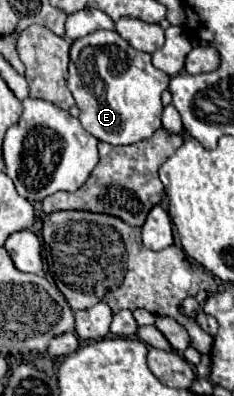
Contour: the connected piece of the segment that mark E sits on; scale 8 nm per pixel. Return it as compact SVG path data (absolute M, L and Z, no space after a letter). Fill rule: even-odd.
M94 31L80 37L70 47L68 89L80 107L82 127L98 141L110 145L132 145L150 139L162 127L160 95L168 87L170 75L158 71L150 55L136 51L116 31Z

